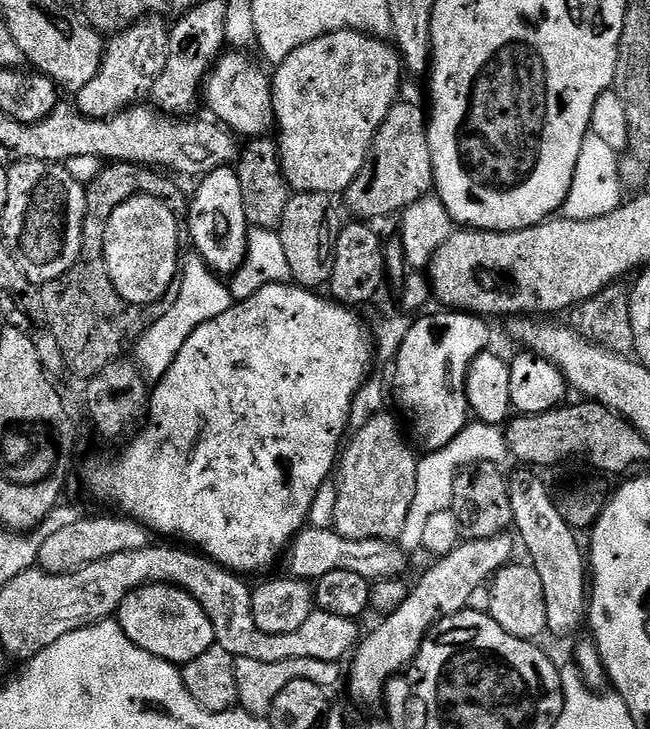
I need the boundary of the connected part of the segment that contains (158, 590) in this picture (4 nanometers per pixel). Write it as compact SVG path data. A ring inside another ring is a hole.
M148 584L144 588L126 594L120 603L118 627L141 652L149 652L177 666L188 664L194 658L206 654L216 644L214 626L206 618L206 610L188 592L173 584Z

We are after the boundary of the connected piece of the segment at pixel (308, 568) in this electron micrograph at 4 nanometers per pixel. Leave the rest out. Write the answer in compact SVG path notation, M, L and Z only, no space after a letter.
M305 527L291 541L286 552L288 568L297 580L315 582L322 574L330 574L330 570L354 570L354 574L362 574L370 582L395 580L403 577L408 568L409 553L399 543L390 540L351 540L342 537L332 528L318 529Z

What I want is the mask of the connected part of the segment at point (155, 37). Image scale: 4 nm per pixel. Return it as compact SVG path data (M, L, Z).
M145 18L115 33L107 41L104 61L100 63L98 74L94 74L94 82L75 93L74 104L81 114L92 120L105 120L143 101L140 99L151 93L154 82L158 82L162 70L166 70L166 58L170 54L169 31L169 25L163 19Z

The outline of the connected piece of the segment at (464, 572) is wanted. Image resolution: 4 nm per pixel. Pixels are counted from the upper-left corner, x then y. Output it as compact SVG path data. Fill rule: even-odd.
M501 534L485 540L464 540L452 553L439 557L424 572L424 577L417 582L403 597L393 612L385 615L381 624L372 633L359 641L352 660L352 673L347 673L348 692L360 704L376 704L384 696L384 687L391 676L396 676L404 667L411 665L420 653L422 642L436 623L448 616L465 611L472 600L472 595L480 587L487 585L496 573L513 563L512 556L518 552L518 544L508 534Z

